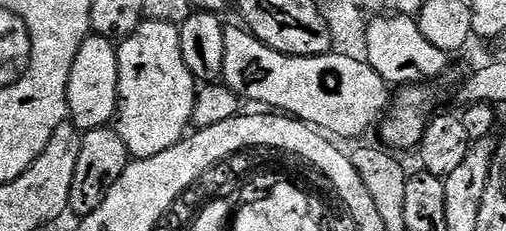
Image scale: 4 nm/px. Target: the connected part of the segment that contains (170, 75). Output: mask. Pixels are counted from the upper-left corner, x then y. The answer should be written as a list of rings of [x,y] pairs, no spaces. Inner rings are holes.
[[[143,21],[133,36],[118,43],[119,56],[119,109],[115,112],[113,129],[119,133],[132,159],[152,158],[182,142],[191,126],[195,107],[197,83],[181,56],[179,27],[160,22]]]

